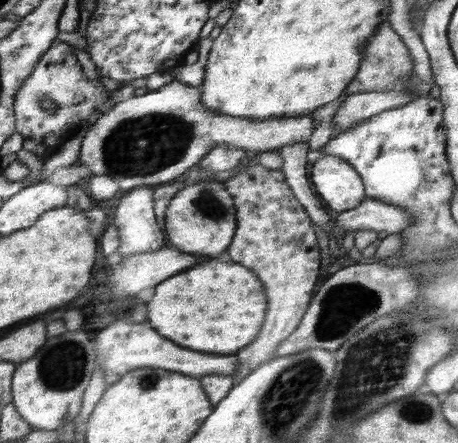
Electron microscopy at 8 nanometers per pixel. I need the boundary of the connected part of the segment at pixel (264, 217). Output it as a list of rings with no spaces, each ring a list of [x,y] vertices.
[[[250,157],[240,164],[242,170],[236,176],[223,182],[234,197],[239,222],[239,234],[235,234],[235,242],[231,242],[231,250],[227,250],[227,254],[231,256],[231,262],[251,266],[251,270],[267,282],[267,294],[271,294],[271,314],[267,314],[267,326],[263,326],[263,334],[259,334],[255,346],[239,350],[237,358],[242,364],[238,372],[233,373],[235,384],[251,374],[249,370],[258,369],[261,364],[273,359],[278,346],[298,328],[319,274],[319,246],[311,228],[310,216],[305,214],[298,198],[293,198],[294,191],[287,183],[286,175],[281,170],[262,165],[248,166]]]

